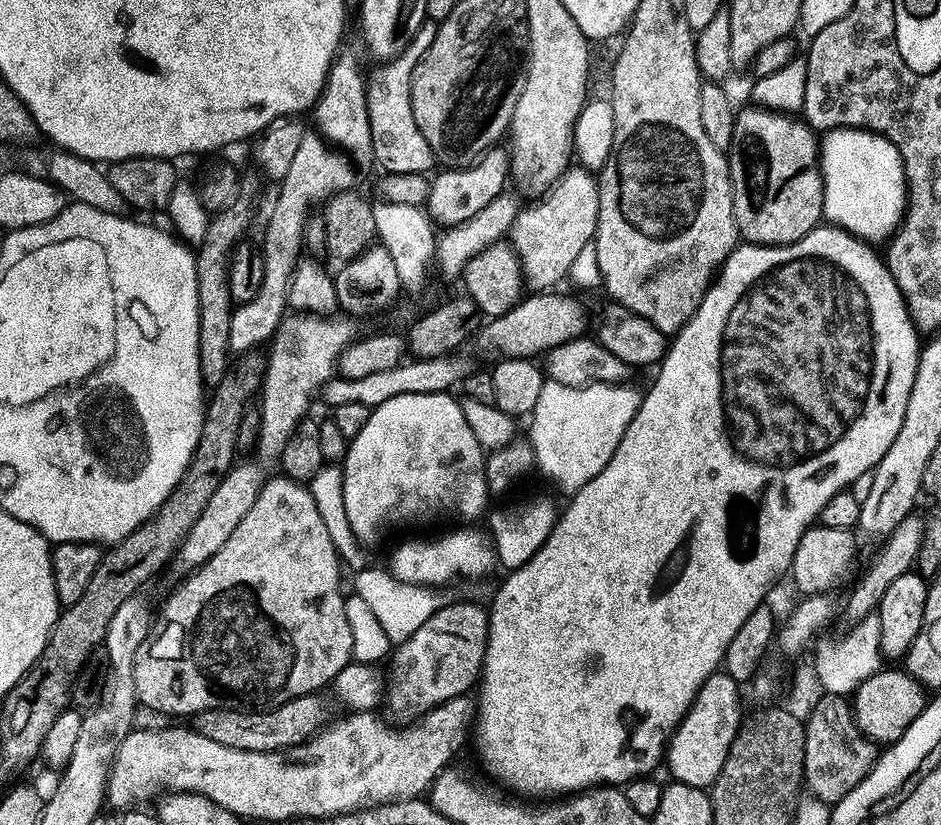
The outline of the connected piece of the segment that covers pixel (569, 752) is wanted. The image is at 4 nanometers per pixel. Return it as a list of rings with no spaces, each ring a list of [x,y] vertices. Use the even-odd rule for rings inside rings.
[[[818,226],[810,234],[806,234],[798,242],[793,244],[750,244],[747,242],[737,243],[736,249],[727,256],[723,264],[720,265],[718,275],[713,279],[712,285],[708,287],[708,292],[704,295],[698,310],[684,323],[684,327],[671,337],[668,345],[668,353],[660,361],[655,369],[656,381],[648,388],[648,393],[643,393],[638,410],[626,426],[624,436],[618,442],[610,462],[586,486],[582,486],[577,492],[571,493],[568,505],[563,505],[562,511],[556,517],[556,524],[550,530],[546,542],[520,568],[511,569],[508,576],[500,584],[500,589],[496,592],[492,604],[488,608],[488,645],[484,655],[484,671],[480,673],[478,681],[478,707],[474,712],[474,736],[476,732],[476,752],[480,755],[480,760],[484,763],[484,768],[500,784],[506,784],[516,792],[529,792],[532,798],[552,798],[548,796],[563,797],[565,794],[576,794],[581,790],[589,788],[599,788],[601,786],[623,786],[630,780],[639,780],[647,777],[656,767],[661,767],[666,756],[666,749],[672,733],[680,724],[680,719],[688,712],[689,706],[694,702],[698,690],[710,678],[713,672],[721,667],[726,646],[730,646],[730,638],[738,634],[738,626],[754,614],[754,610],[759,604],[765,603],[768,591],[779,582],[780,579],[789,575],[792,566],[792,555],[802,538],[802,534],[810,527],[813,527],[820,519],[820,511],[826,507],[830,501],[837,499],[840,491],[847,489],[861,478],[867,477],[875,469],[876,464],[890,450],[890,442],[898,438],[898,430],[902,430],[902,418],[906,414],[907,398],[911,387],[914,386],[916,368],[919,365],[920,349],[922,347],[921,337],[918,329],[908,316],[908,308],[904,304],[902,294],[890,274],[887,263],[876,253],[877,249],[873,245],[859,240],[856,236],[851,236],[849,232],[835,226]]]

